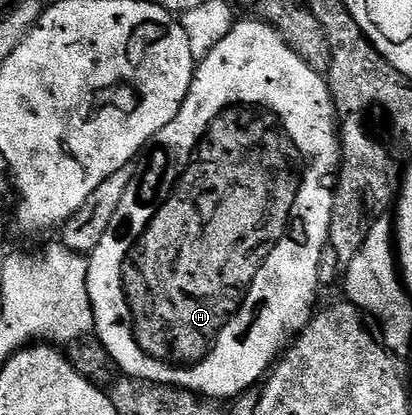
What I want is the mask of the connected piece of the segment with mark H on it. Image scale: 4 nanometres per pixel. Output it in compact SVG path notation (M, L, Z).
M260 19L252 20L238 20L234 24L233 30L227 35L227 39L221 40L219 47L215 47L215 51L211 51L211 55L207 55L196 66L189 94L179 111L179 115L175 115L175 119L171 119L171 123L167 123L167 127L163 127L163 131L156 133L147 142L145 148L141 150L139 154L141 166L136 166L131 187L127 187L127 195L123 195L119 208L115 211L115 216L111 218L111 223L108 225L105 234L103 234L103 239L99 239L99 247L95 247L95 251L88 254L87 257L89 262L89 298L93 308L95 336L101 340L103 347L107 347L109 357L116 363L118 370L126 377L137 377L141 381L150 381L156 385L173 385L177 389L186 389L192 393L200 393L201 396L210 399L222 399L221 397L236 399L245 390L254 388L270 372L271 366L284 354L290 342L298 335L304 333L306 325L309 324L315 312L313 304L317 301L317 289L319 290L321 285L319 266L322 258L327 253L329 228L331 227L331 211L333 210L333 195L337 191L337 175L341 168L339 122L337 112L333 106L333 97L329 94L328 80L322 74L316 73L311 67L307 67L307 63L303 63L303 59L299 59L299 55L295 55L295 51L291 51L291 47L287 47L287 43L270 25Z

